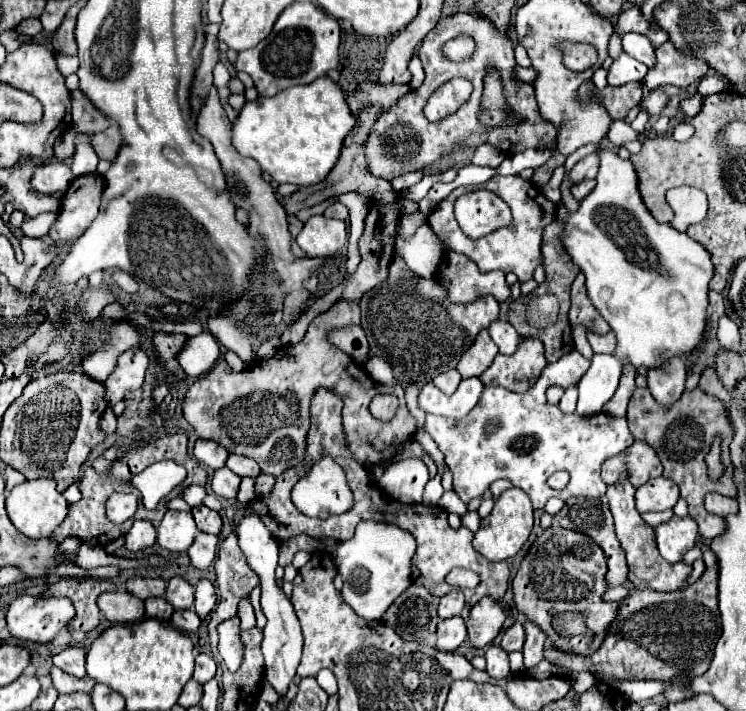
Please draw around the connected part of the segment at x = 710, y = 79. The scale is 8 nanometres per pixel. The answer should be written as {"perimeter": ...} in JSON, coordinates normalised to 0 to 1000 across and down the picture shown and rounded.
{"perimeter":[[[948,105],[938,113],[934,129],[945,136],[949,134],[971,129],[972,127],[976,127],[976,124],[977,120],[972,120],[968,111],[962,111],[954,105]]]}

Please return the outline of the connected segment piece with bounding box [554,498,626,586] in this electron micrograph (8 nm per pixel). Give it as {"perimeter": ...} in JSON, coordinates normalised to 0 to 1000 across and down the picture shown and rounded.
{"perimeter":[[[761,700],[753,712],[753,717],[743,726],[743,731],[748,734],[748,740],[761,743],[761,745],[772,745],[772,748],[783,748],[788,751],[812,779],[815,785],[815,824],[828,824],[839,816],[839,788],[836,788],[836,774],[831,768],[831,762],[826,759],[823,743],[820,743],[820,723],[815,717],[812,709],[807,709],[799,700]]]}

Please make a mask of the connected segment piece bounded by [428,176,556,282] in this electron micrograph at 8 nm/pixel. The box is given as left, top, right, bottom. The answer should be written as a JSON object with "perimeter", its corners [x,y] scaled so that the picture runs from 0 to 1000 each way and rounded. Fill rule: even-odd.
{"perimeter":[[[678,248],[678,250],[657,250],[654,256],[646,259],[646,264],[668,273],[684,293],[689,301],[689,309],[684,318],[670,321],[643,338],[630,338],[627,332],[619,329],[611,307],[609,307],[609,281],[622,270],[618,264],[611,264],[603,270],[603,276],[598,276],[590,284],[590,293],[584,293],[576,304],[574,304],[574,315],[576,321],[587,329],[590,338],[595,338],[601,346],[606,346],[611,354],[625,357],[630,366],[638,368],[638,374],[646,383],[654,380],[673,380],[673,383],[689,383],[694,388],[697,397],[710,394],[716,377],[727,368],[724,360],[724,335],[727,335],[727,323],[745,307],[745,287],[740,284],[729,284],[724,287],[721,281],[725,267],[716,262],[713,256],[700,253],[697,248]]]}

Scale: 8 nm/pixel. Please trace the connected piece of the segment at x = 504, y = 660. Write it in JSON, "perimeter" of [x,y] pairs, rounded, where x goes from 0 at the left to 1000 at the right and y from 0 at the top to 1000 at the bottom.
{"perimeter":[[[657,909],[649,920],[651,925],[651,945],[662,954],[662,956],[673,956],[684,948],[684,937],[681,937],[681,920],[670,911],[670,909]]]}

